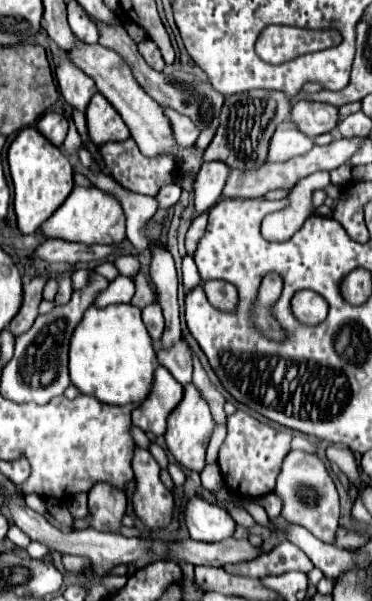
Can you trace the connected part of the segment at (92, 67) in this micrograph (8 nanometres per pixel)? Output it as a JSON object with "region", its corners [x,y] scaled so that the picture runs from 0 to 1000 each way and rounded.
{"region":[[[231,75],[215,78],[215,85],[188,85],[194,98],[204,101],[204,108],[253,131],[263,151],[306,175],[306,181],[328,191],[333,205],[349,215],[349,225],[360,228],[360,235],[371,238],[376,251],[387,258],[419,261],[441,251],[462,251],[462,258],[473,258],[473,268],[484,271],[484,285],[532,285],[538,278],[538,265],[543,265],[543,251],[511,245],[511,248],[489,248],[473,245],[473,235],[462,231],[462,215],[452,211],[452,198],[441,198],[430,175],[371,141],[371,135],[355,128],[355,115],[349,108],[333,101],[333,95],[290,78],[274,75]]]}

